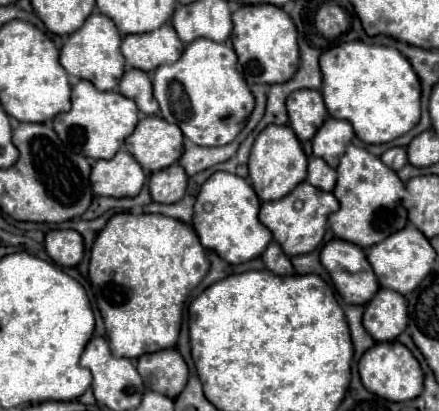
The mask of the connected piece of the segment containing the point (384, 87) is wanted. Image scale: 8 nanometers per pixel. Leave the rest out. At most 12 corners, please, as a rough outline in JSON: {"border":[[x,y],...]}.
{"border":[[390,46],[320,56],[322,96],[366,144],[420,120],[420,80]]}

